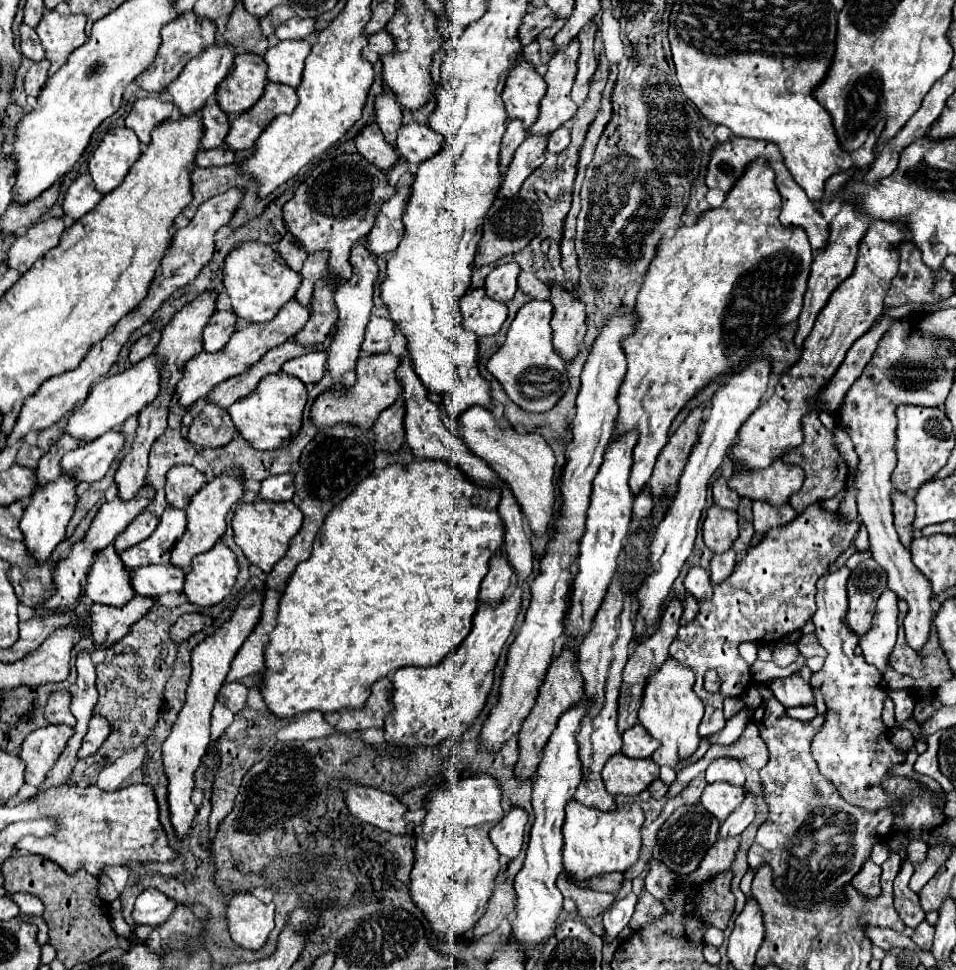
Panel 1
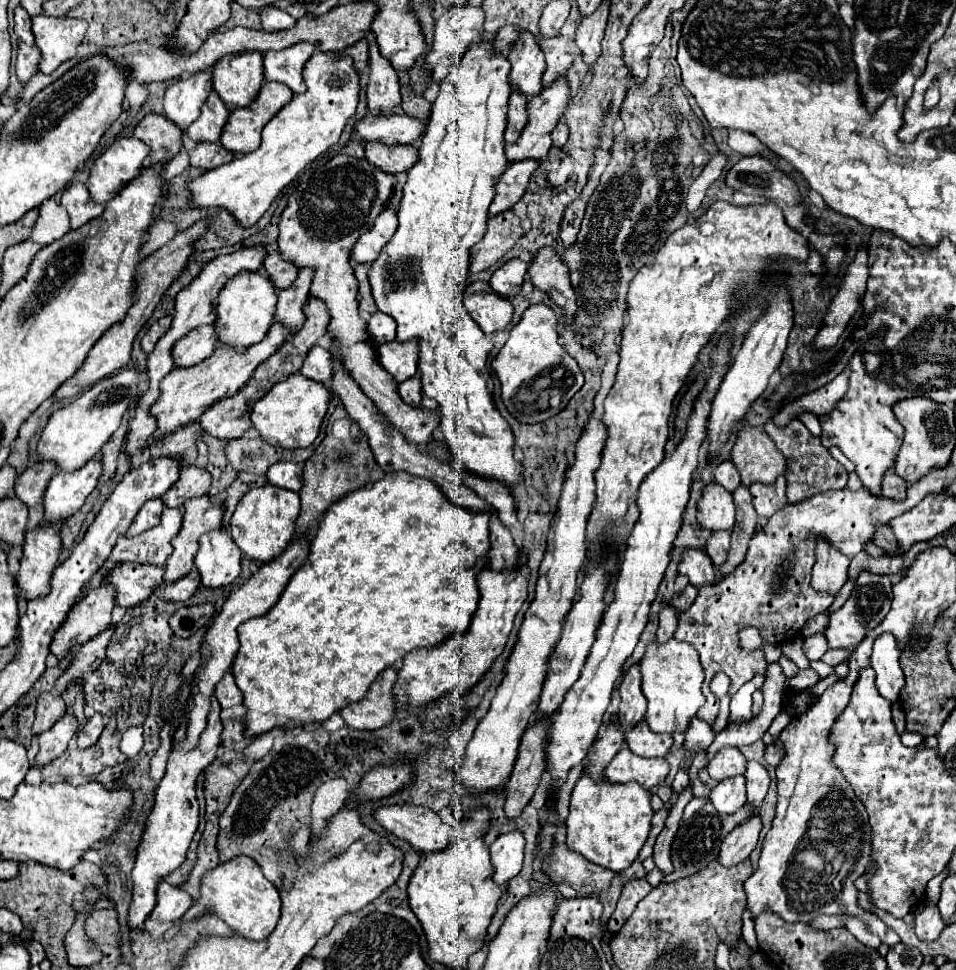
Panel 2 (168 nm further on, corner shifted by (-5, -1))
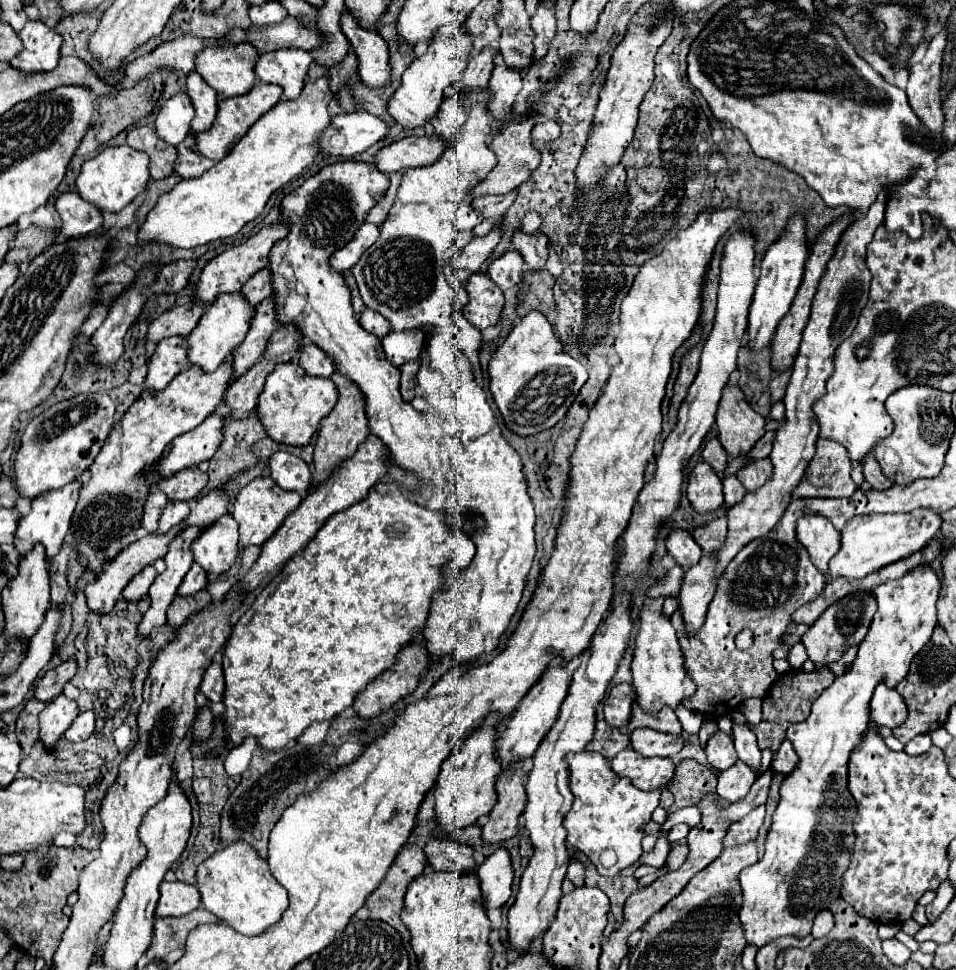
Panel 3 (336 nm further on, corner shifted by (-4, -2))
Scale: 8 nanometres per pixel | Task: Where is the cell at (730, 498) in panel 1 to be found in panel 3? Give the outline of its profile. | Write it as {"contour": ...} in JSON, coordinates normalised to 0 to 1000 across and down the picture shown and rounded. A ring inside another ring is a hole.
{"contour":[[[751,452],[738,454],[738,460],[736,460],[736,464],[734,464],[734,470],[736,470],[736,474],[749,485],[749,489],[755,489],[755,487],[757,487],[759,476],[762,476],[762,470],[759,470],[759,464],[753,460]]]}

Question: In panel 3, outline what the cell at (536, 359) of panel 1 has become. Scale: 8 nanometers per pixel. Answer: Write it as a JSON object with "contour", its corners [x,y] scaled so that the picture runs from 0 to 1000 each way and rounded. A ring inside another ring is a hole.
{"contour":[[[554,322],[533,340],[531,348],[517,361],[510,386],[513,404],[527,437],[542,449],[556,449],[582,439],[615,392],[613,379],[590,363],[588,353],[567,322]]]}

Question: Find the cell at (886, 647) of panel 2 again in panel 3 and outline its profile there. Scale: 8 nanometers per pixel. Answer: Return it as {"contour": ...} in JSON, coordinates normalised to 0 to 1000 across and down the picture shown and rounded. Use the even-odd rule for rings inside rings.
{"contour":[[[921,705],[910,722],[910,744],[918,751],[927,748],[935,753],[935,748],[941,748],[948,738],[950,732],[944,718],[937,711],[929,711],[925,705]]]}

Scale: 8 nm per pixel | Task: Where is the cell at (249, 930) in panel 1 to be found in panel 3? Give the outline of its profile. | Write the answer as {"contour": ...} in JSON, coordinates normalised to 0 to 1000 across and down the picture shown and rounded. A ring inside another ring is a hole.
{"contour":[[[245,868],[218,882],[205,897],[205,913],[211,924],[211,934],[257,965],[274,963],[301,936],[301,920],[285,905],[278,885],[264,876],[259,868]]]}

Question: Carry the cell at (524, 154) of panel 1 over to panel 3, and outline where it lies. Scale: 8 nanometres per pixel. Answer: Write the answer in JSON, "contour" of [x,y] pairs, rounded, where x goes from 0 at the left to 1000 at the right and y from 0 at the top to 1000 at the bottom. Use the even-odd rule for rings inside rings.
{"contour":[[[540,196],[527,200],[527,202],[502,202],[494,206],[494,214],[502,216],[502,221],[506,223],[506,227],[502,229],[502,233],[498,233],[496,243],[506,243],[510,241],[521,227],[525,227],[527,219],[531,216],[531,212],[540,206]]]}

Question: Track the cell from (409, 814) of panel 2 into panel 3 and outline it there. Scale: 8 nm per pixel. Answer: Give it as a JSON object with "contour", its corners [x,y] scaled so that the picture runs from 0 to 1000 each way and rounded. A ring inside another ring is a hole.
{"contour":[[[450,866],[444,874],[452,897],[456,899],[475,899],[475,901],[494,901],[498,899],[496,876],[487,870],[473,866]]]}

